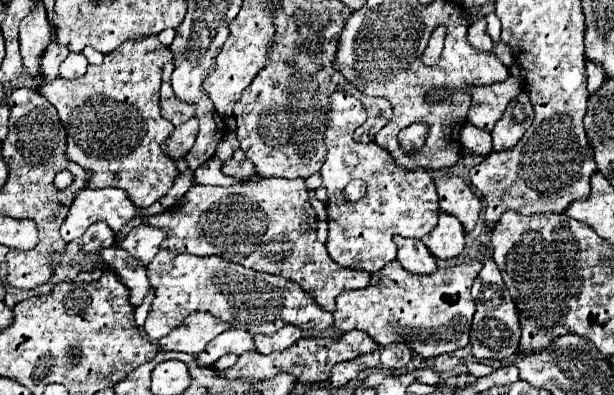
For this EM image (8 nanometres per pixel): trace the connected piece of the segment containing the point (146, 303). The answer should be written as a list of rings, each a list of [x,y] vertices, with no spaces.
[[[149,288],[149,292],[147,292],[147,296],[145,296],[145,300],[143,300],[143,304],[135,308],[135,322],[137,322],[139,326],[145,324],[147,314],[149,314],[149,308],[151,308],[151,302],[153,302],[153,288]]]

